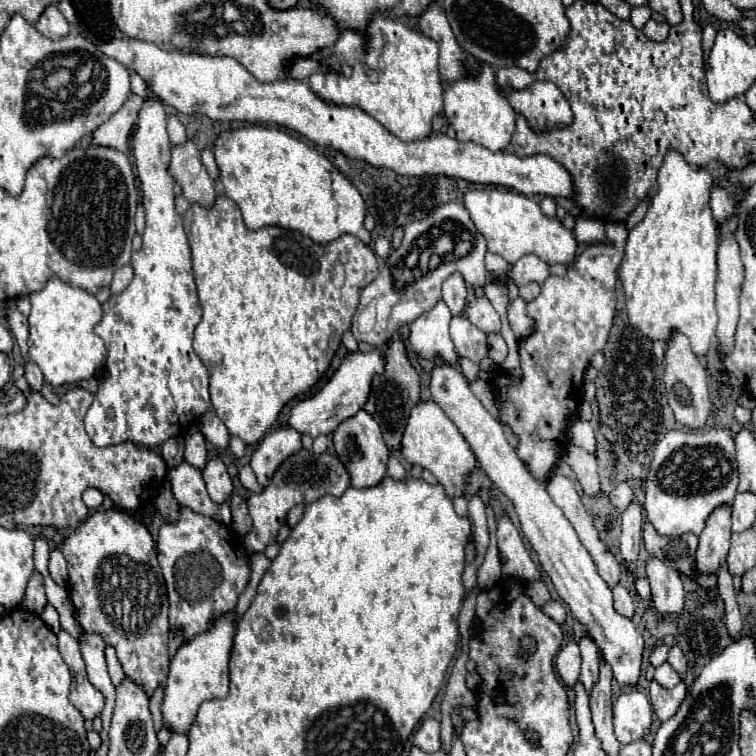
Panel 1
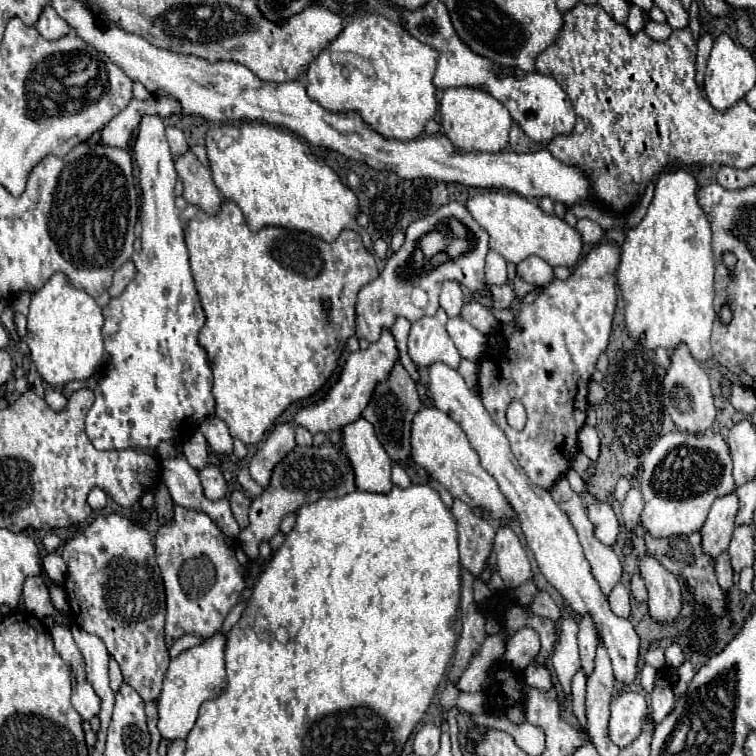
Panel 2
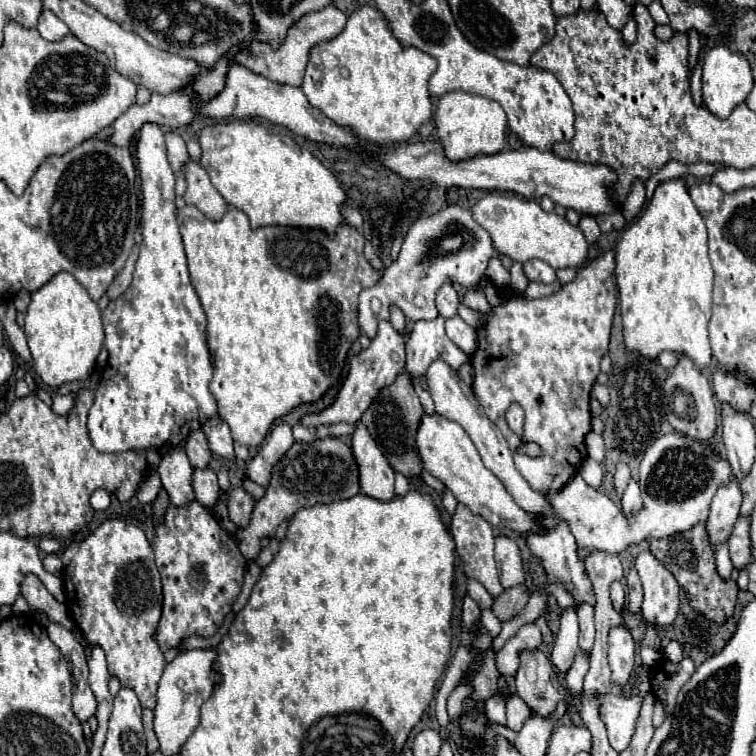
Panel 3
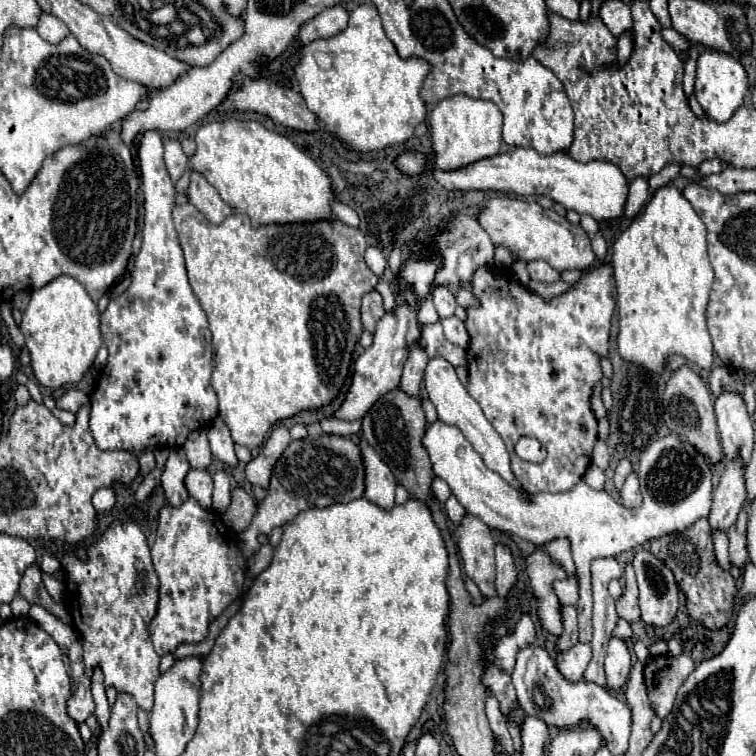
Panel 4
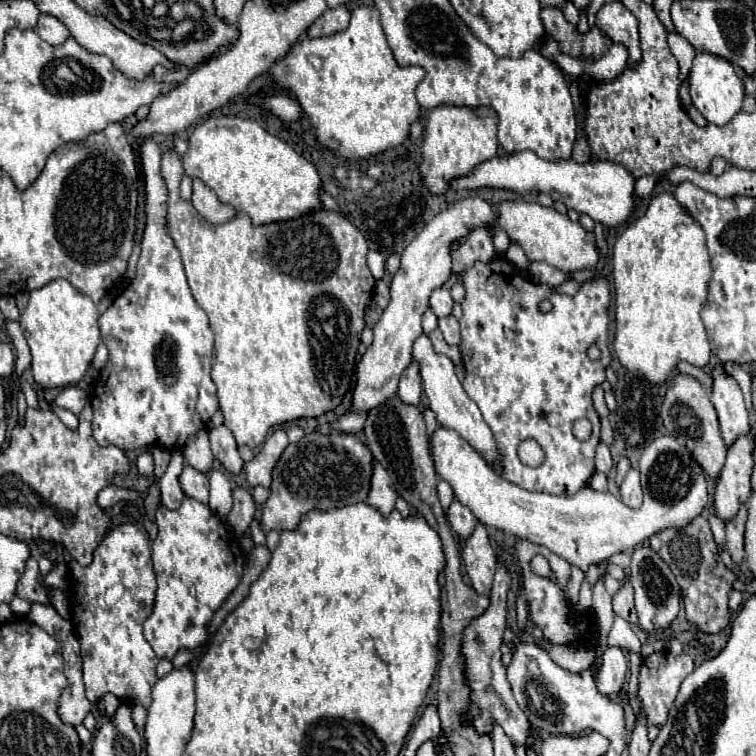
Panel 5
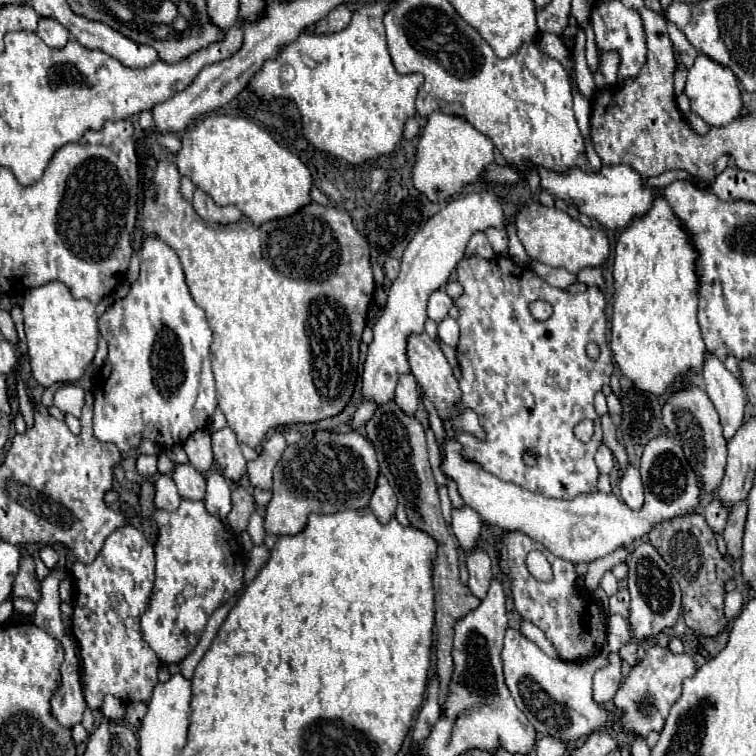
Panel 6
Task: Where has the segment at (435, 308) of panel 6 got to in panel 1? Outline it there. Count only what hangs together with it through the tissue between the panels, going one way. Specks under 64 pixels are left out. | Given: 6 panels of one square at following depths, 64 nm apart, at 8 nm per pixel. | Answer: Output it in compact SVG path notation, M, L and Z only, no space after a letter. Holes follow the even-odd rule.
M452 274L444 286L442 286L442 300L446 302L446 306L450 308L450 312L454 316L462 314L464 306L466 306L466 284L460 278L460 274Z

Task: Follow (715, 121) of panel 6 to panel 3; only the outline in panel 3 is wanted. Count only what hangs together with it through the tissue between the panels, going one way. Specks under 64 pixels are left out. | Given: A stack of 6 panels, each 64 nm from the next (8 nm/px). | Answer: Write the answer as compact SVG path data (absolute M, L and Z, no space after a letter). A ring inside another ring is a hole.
M718 44L704 56L702 66L702 100L704 106L718 118L728 118L732 110L746 100L754 86L748 60L740 52L732 52L726 44Z

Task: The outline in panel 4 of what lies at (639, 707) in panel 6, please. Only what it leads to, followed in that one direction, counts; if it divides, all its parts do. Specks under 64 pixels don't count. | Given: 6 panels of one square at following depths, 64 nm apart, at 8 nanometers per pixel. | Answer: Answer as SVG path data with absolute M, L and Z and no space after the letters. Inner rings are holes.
M680 654L676 658L656 656L646 664L646 690L658 718L666 718L670 714L676 692L692 670L694 662L688 654Z

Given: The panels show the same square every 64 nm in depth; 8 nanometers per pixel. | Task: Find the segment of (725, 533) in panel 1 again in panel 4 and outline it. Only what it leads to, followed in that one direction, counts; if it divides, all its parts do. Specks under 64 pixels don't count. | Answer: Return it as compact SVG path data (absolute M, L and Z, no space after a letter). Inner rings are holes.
M728 458L724 464L724 474L720 478L718 488L714 490L714 502L708 516L712 530L728 530L740 508L746 502L746 478L744 478L742 458Z

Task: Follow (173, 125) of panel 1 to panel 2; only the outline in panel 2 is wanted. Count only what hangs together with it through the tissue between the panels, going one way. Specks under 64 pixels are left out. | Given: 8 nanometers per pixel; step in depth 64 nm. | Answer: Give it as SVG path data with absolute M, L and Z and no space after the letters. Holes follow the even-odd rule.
M168 126L168 128L166 128L166 138L168 138L168 146L170 146L170 152L172 152L172 158L174 158L174 160L176 160L178 156L186 154L188 144L186 144L186 140L184 140L182 130L178 130L178 128L174 128L174 126Z

